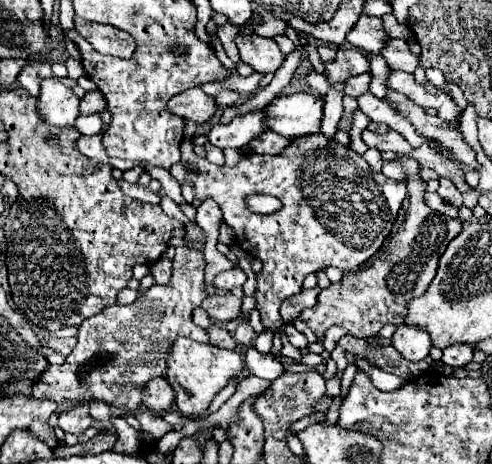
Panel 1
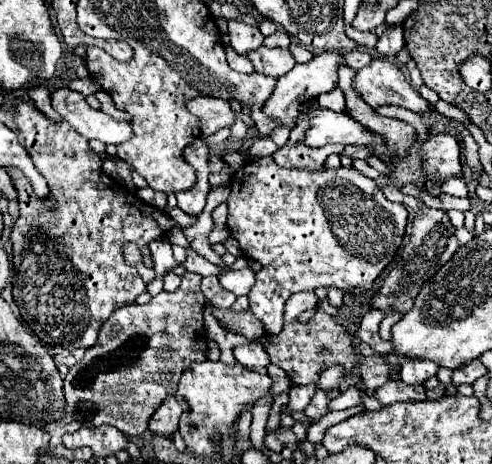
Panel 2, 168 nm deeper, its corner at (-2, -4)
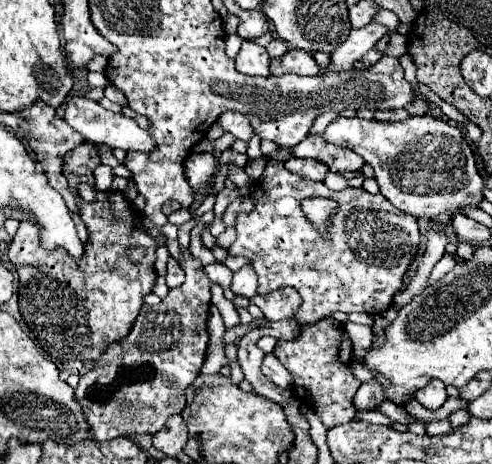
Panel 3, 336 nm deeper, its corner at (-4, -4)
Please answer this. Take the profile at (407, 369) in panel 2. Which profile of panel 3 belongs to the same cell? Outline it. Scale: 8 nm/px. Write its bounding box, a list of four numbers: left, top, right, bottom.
[415,381,447,411]

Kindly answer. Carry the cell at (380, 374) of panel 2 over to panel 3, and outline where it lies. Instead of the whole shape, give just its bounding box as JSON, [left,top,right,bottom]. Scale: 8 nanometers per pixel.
[353,379,385,409]

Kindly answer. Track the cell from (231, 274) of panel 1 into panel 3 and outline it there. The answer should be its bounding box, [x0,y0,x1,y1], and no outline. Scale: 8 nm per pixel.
[231,265,257,297]

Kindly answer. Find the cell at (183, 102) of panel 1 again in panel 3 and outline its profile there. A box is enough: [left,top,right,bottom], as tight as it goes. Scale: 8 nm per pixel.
[217,111,253,141]

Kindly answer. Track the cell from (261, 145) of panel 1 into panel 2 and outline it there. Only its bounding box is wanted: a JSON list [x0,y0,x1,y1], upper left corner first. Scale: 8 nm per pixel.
[273,145,343,171]

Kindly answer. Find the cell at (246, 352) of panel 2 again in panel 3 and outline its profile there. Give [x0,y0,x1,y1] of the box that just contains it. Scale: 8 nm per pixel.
[261,353,293,389]

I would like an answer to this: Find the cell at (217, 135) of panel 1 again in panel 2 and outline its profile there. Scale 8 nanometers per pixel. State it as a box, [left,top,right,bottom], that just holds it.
[267,51,345,145]

